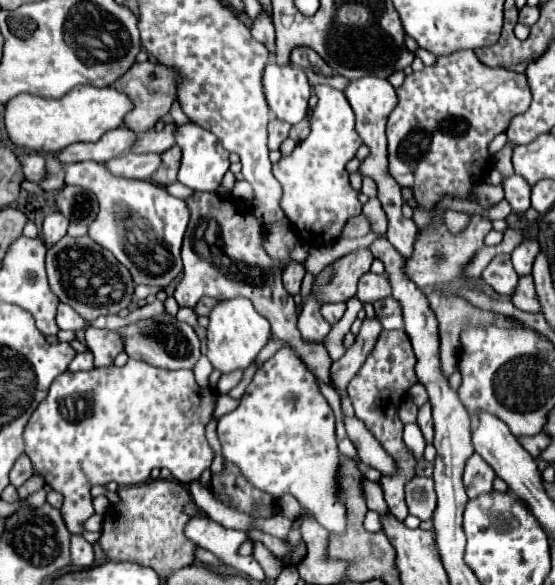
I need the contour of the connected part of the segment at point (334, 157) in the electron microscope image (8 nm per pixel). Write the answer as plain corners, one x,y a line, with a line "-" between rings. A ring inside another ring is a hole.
314,86
318,104
310,120
310,134
296,144
294,152
274,164
272,172
282,184
282,210
298,228
300,238
308,244
332,244
342,238
342,230
352,216
358,216
362,204
358,192
352,188
346,164
356,156
362,140
354,130
354,112
344,92
332,86

